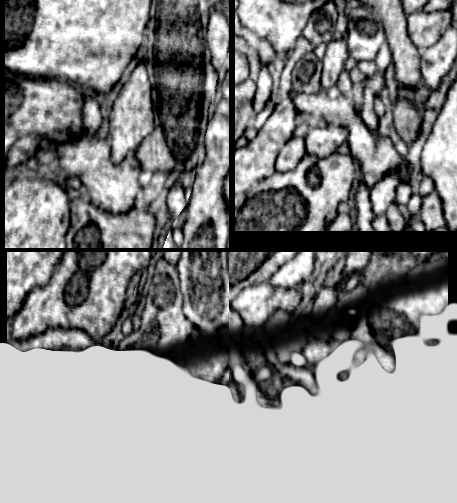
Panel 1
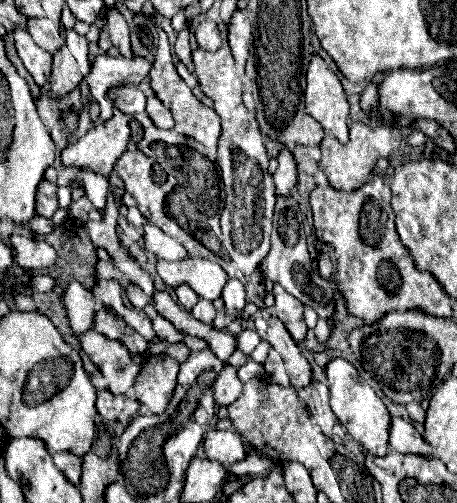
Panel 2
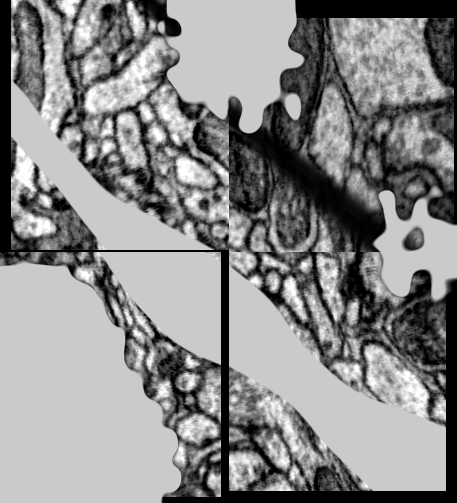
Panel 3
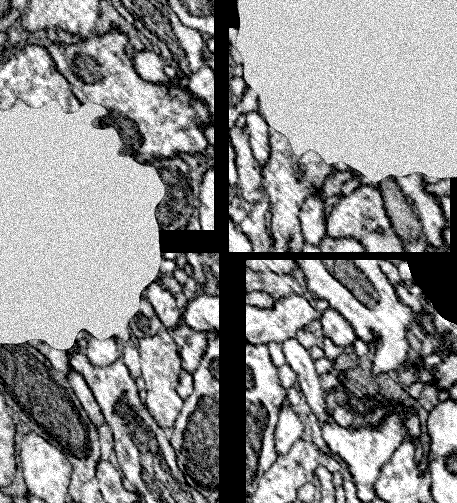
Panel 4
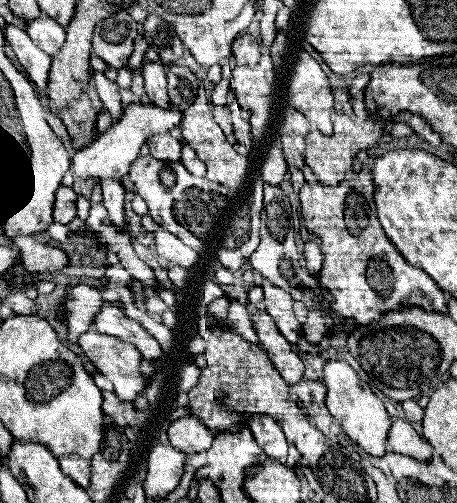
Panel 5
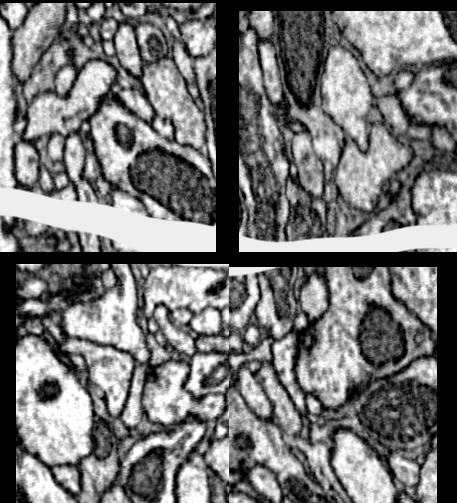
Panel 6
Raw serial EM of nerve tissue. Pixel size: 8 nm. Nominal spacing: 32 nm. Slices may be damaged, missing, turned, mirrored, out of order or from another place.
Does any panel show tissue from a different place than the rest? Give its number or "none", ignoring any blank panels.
none

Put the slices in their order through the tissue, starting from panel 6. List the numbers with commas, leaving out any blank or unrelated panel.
6, 4, 3, 5, 2, 1

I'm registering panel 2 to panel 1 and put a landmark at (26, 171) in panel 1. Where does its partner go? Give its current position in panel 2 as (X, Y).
(433, 155)

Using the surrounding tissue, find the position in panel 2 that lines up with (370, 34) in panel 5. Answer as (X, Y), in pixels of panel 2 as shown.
(382, 40)

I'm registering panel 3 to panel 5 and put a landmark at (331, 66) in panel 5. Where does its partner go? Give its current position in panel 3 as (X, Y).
(355, 109)

